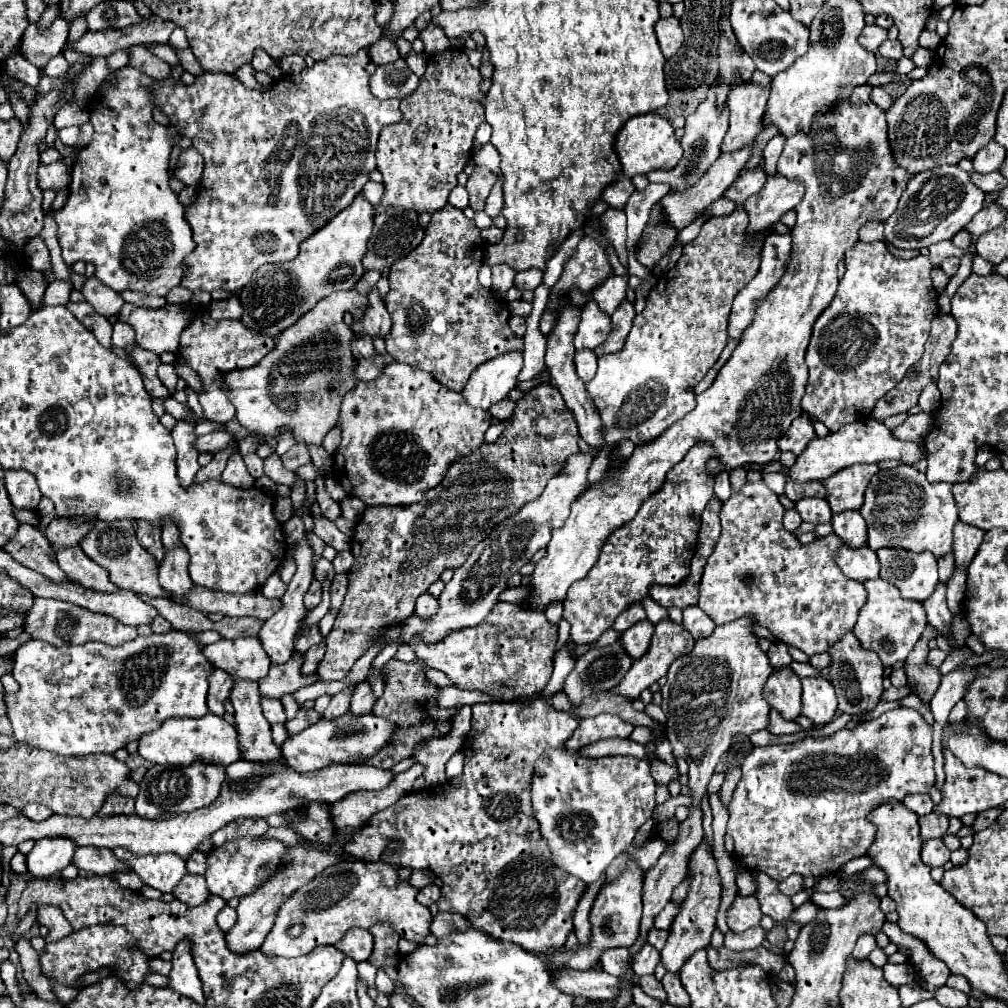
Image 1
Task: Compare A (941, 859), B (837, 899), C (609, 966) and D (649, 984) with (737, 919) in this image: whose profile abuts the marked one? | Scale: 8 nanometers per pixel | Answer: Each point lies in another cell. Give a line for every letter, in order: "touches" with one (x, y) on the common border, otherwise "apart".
A: apart
B: apart
C: apart
D: apart

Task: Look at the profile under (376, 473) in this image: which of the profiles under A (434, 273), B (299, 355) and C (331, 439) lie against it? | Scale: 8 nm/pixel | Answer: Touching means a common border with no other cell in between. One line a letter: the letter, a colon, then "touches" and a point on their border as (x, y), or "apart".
A: touches (430, 373)
B: touches (341, 401)
C: touches (340, 438)

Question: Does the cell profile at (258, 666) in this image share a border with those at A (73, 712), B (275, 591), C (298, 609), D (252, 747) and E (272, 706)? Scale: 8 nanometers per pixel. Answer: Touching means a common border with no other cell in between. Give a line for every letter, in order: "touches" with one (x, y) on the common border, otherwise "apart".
A: touches (206, 658)
B: apart
C: touches (264, 649)
D: touches (244, 678)
E: apart

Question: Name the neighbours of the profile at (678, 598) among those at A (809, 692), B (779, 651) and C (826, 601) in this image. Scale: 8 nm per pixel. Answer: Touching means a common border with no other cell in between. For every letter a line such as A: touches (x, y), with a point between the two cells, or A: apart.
A: apart
B: apart
C: touches (698, 594)

